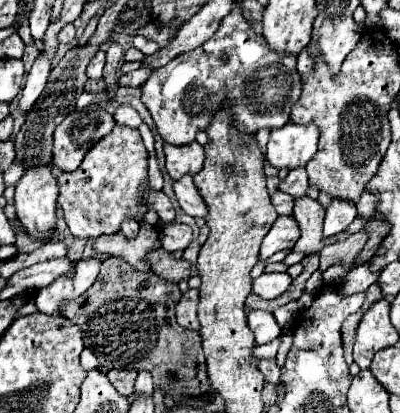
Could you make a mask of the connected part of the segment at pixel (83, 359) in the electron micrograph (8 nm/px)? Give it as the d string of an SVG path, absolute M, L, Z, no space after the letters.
M84 348L80 354L80 363L86 371L90 371L98 367L98 360L96 355L88 348Z

